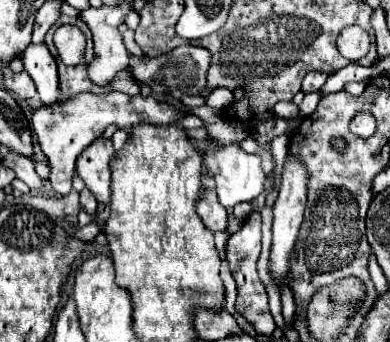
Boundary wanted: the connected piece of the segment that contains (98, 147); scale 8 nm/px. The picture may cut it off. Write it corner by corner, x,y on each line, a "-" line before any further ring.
101,137
97,139
97,143
91,143
77,159
77,175
85,181
87,189
99,203
109,203
111,197
109,161
113,159
113,155
115,149
111,141

